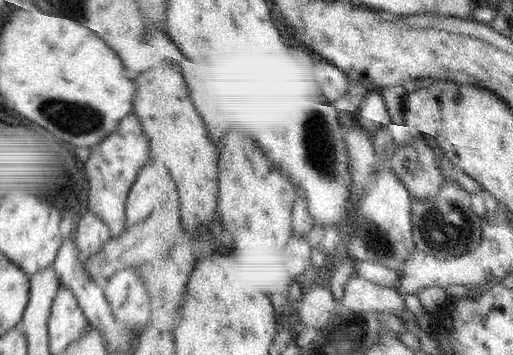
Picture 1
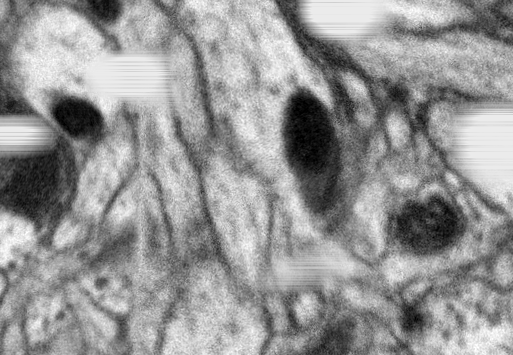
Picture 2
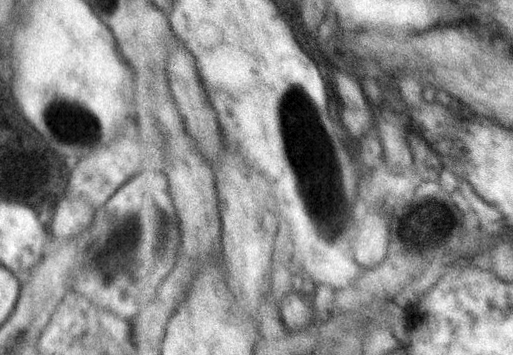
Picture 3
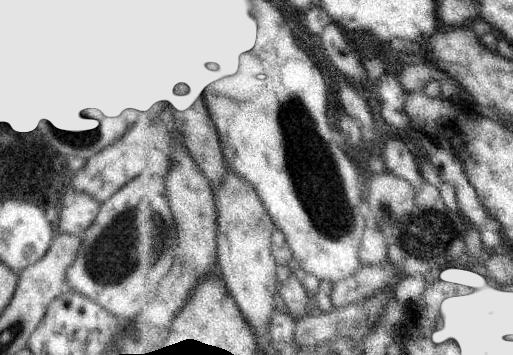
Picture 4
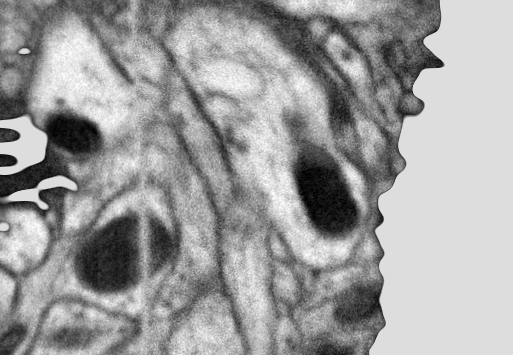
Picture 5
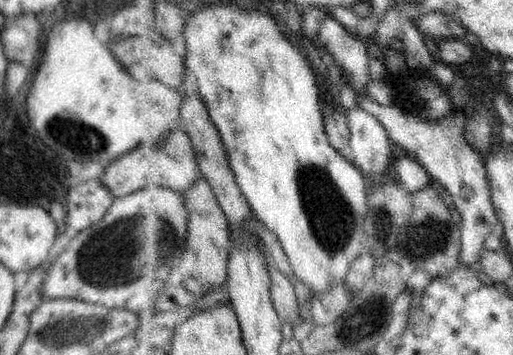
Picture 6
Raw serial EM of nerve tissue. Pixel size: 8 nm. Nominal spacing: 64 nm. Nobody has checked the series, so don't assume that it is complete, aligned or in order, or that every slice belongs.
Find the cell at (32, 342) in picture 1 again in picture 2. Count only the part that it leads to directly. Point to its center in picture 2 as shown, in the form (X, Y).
(13, 347)

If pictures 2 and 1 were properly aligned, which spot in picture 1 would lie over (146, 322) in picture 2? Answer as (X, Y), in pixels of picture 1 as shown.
(163, 329)

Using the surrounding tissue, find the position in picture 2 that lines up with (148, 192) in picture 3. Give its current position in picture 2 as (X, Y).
(141, 199)

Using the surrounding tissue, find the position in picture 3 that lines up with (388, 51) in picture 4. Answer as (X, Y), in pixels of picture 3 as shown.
(383, 52)

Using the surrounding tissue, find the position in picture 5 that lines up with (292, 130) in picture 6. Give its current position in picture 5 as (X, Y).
(299, 136)

